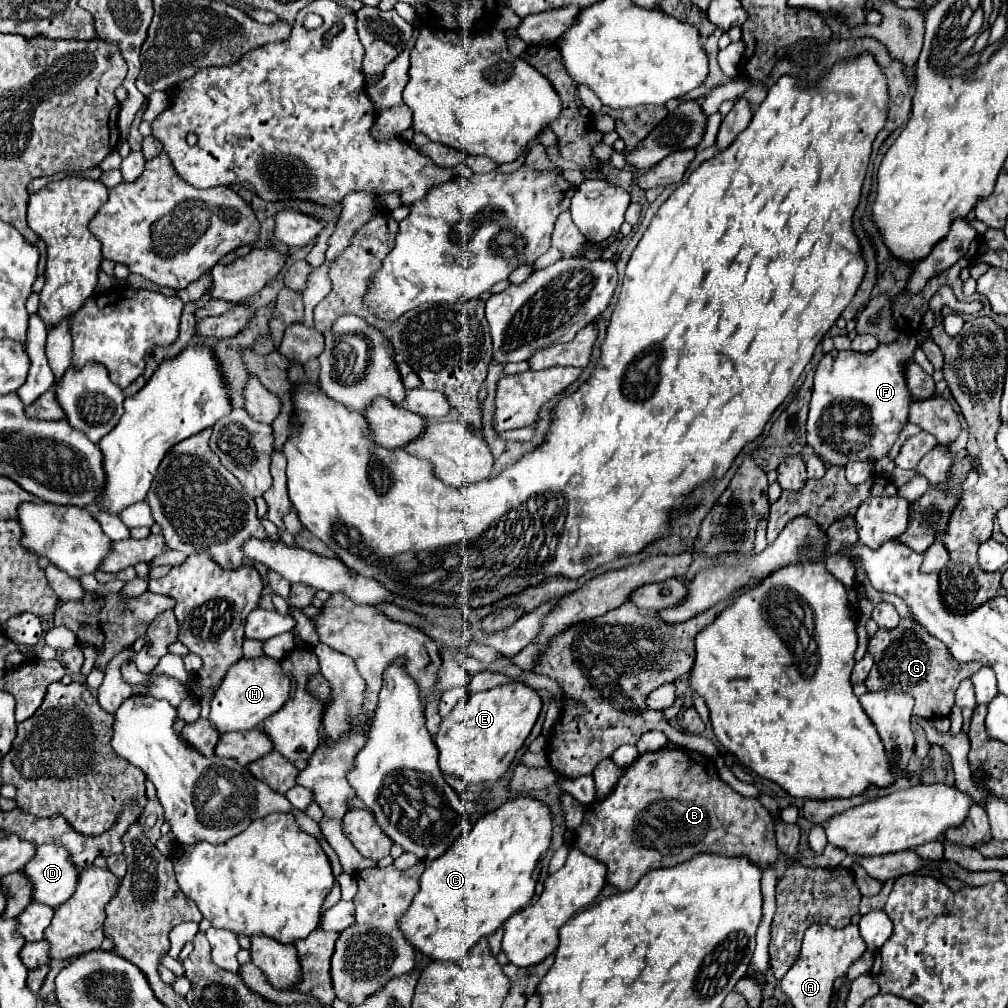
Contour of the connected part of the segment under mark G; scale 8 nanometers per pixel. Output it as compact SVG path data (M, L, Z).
M902 617L894 629L878 629L868 643L868 651L874 655L874 667L866 679L868 691L912 695L916 701L914 715L922 719L948 717L954 707L954 693L960 681L982 667L980 663L956 663L950 649L910 617Z

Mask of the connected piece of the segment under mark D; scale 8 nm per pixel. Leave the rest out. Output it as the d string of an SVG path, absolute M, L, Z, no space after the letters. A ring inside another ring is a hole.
M44 843L38 855L26 863L24 873L34 885L34 901L58 907L66 903L78 887L78 867L70 861L70 851L58 843Z

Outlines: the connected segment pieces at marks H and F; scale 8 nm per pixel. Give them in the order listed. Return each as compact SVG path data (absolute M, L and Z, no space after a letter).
M262 655L256 659L240 659L234 663L216 689L210 709L210 721L220 733L228 731L246 731L258 727L266 717L274 715L290 697L290 677L282 671L278 659Z
M901 332L896 341L882 343L878 345L876 351L856 353L852 349L850 351L832 349L820 359L814 373L814 389L810 399L806 433L808 433L808 445L826 463L826 467L832 465L844 467L850 461L878 461L888 455L902 427L908 423L910 405L914 401L906 383L906 367L908 363L914 361L916 349L918 349L916 336Z

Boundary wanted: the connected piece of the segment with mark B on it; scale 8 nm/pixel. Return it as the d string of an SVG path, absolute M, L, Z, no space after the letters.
M660 749L638 755L638 759L620 777L614 791L604 801L594 801L584 813L582 825L574 831L574 843L588 857L608 867L608 883L618 891L630 891L642 875L658 867L670 867L692 859L700 853L746 855L758 865L772 865L780 857L774 835L774 819L758 799L748 799L726 785L706 755L690 749Z

